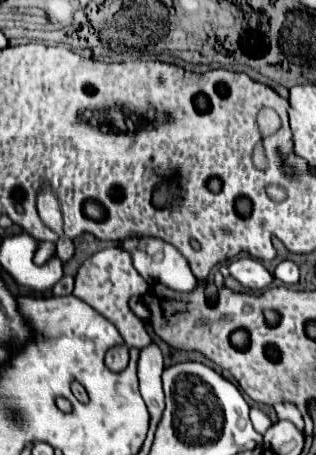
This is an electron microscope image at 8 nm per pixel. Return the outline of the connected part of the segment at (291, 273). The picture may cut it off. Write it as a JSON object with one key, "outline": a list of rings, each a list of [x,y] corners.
{"outline":[[[289,260],[281,262],[277,266],[277,270],[275,270],[275,278],[279,278],[285,284],[297,284],[297,280],[299,280],[299,268],[297,268],[297,264],[293,264]]]}

